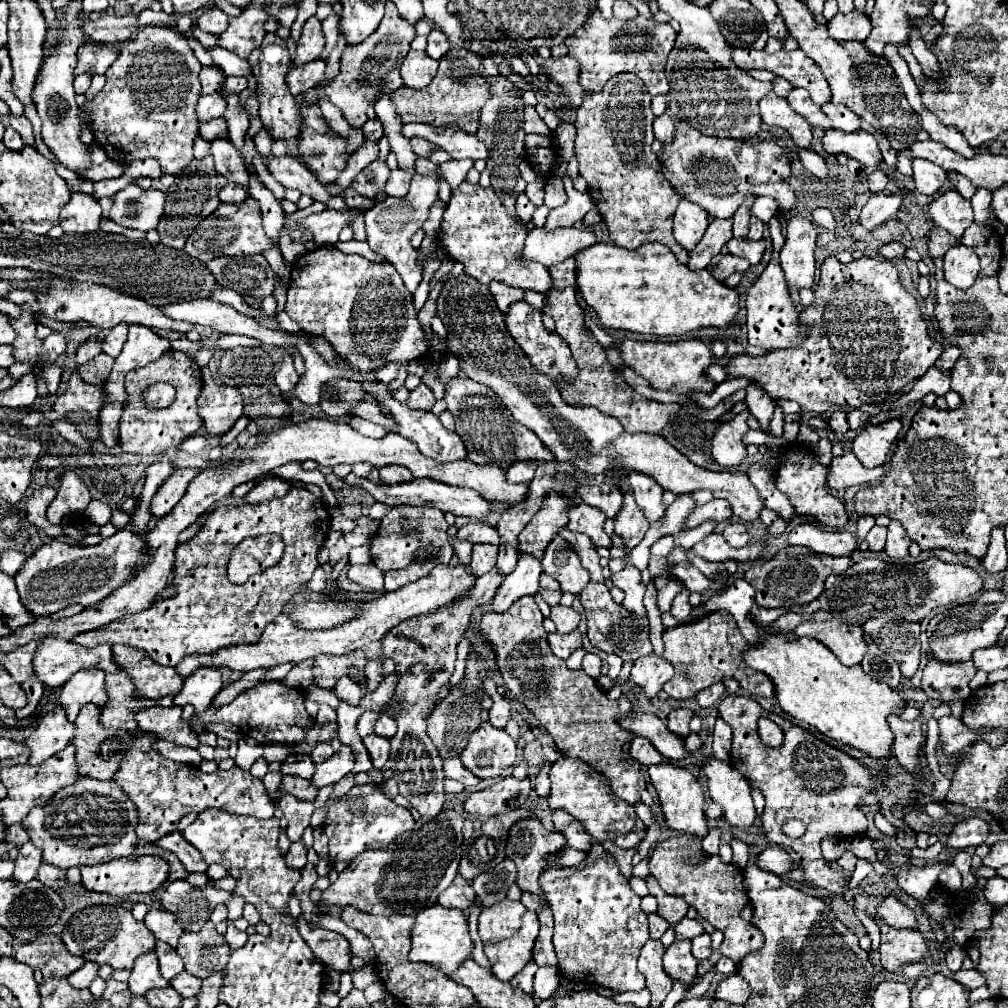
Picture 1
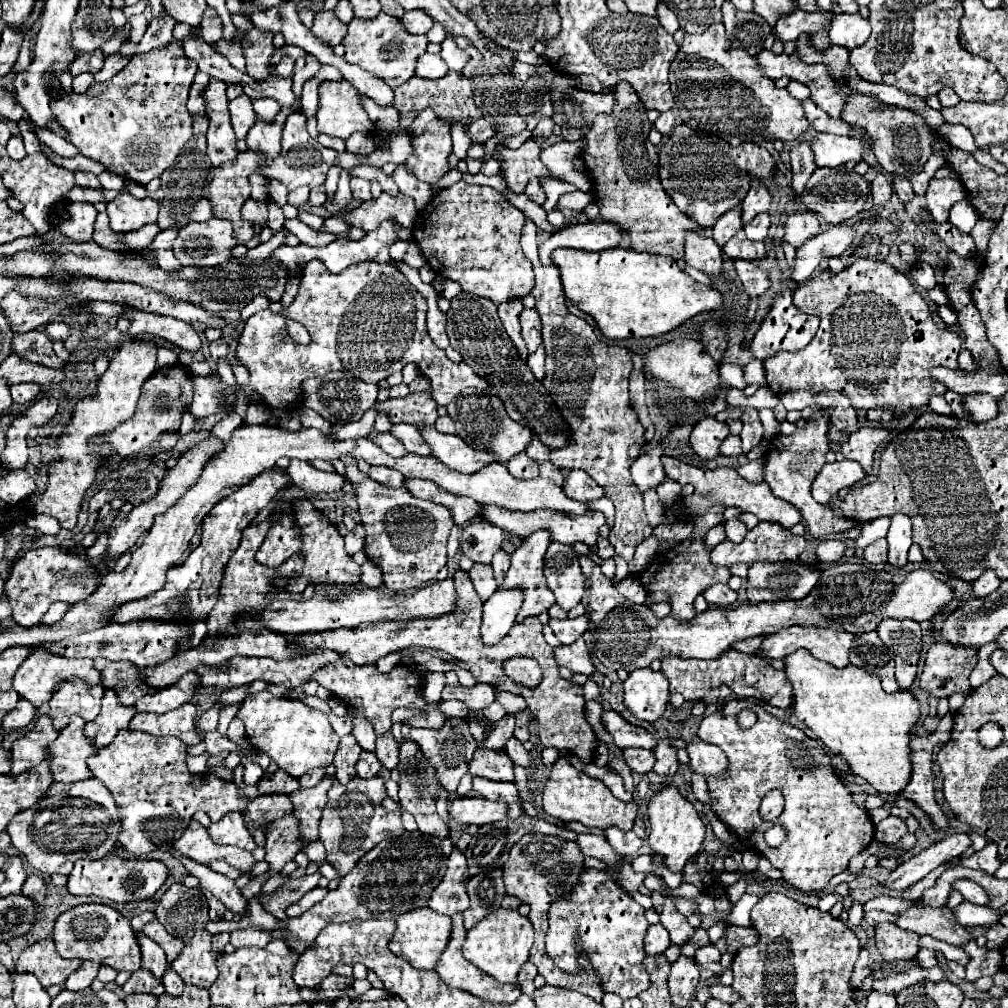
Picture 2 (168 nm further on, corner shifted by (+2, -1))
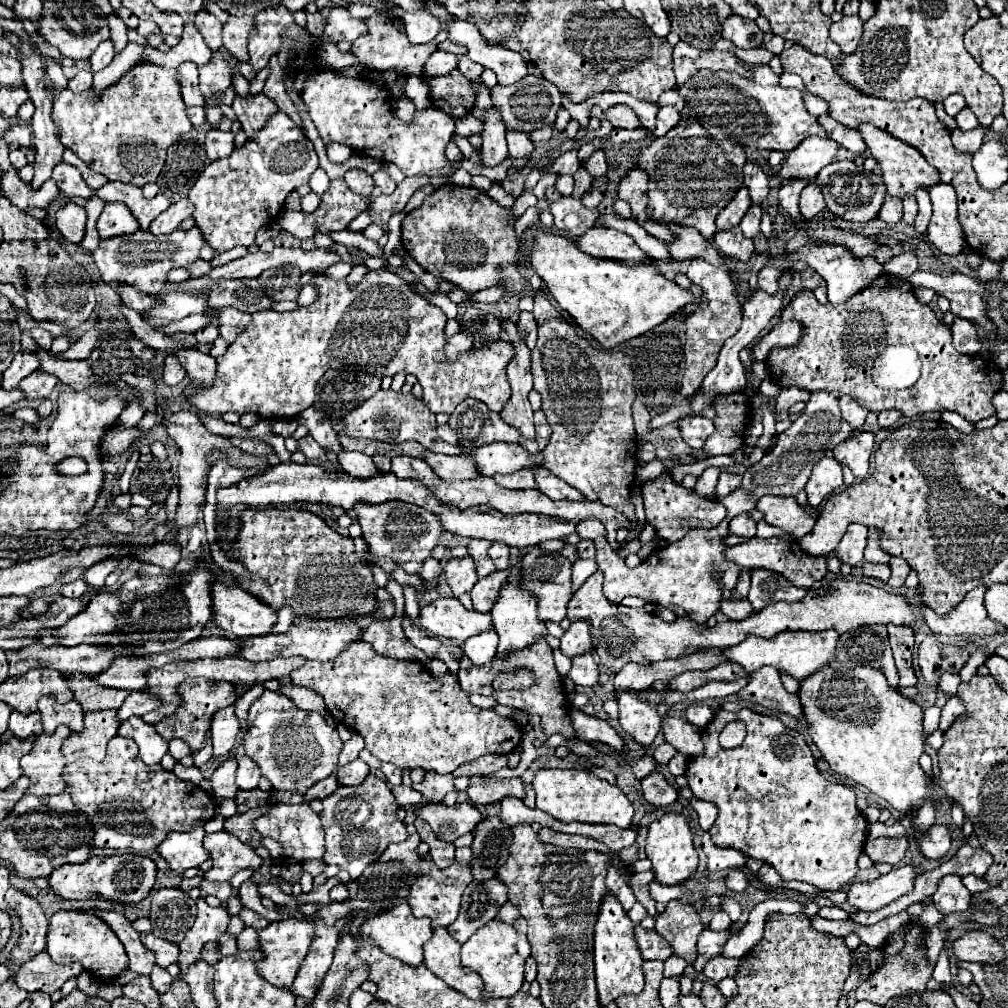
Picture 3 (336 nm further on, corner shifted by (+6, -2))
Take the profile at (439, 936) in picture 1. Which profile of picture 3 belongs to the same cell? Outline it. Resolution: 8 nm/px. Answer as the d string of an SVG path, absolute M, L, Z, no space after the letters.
M407 902L397 904L395 908L391 908L391 910L387 910L387 912L381 912L381 914L377 914L377 916L373 916L373 918L367 918L367 920L361 924L359 932L361 932L365 938L373 940L375 946L379 946L385 954L395 956L395 958L399 958L401 962L411 964L411 966L419 966L419 964L423 962L423 944L433 936L433 928L431 928L429 920L427 920L427 918L421 918L421 920L415 918L415 916L411 914L411 906L409 906Z

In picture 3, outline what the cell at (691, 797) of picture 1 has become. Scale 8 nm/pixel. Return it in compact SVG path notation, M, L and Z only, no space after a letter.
M665 814L659 822L653 822L649 826L647 844L645 844L647 858L653 862L655 882L663 886L679 886L689 882L697 872L697 852L693 846L693 834L689 830L687 820L681 814Z

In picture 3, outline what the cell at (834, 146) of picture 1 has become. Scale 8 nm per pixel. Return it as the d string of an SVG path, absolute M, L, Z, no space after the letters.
M811 136L799 144L799 148L791 150L785 158L783 166L777 170L779 184L787 180L813 180L821 168L833 162L839 144L831 138Z

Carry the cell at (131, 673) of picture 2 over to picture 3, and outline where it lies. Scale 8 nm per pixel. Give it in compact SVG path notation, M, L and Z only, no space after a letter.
M75 674L75 680L71 678L69 688L73 690L73 700L77 700L83 708L83 712L95 712L95 710L117 710L123 700L129 696L127 690L115 690L95 684L93 678L85 674Z

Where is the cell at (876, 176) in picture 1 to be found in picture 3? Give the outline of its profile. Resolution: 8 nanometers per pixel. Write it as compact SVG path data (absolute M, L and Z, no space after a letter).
M885 196L885 204L879 212L879 218L885 220L887 224L899 224L901 218L903 218L903 204L899 198L891 198L891 196Z

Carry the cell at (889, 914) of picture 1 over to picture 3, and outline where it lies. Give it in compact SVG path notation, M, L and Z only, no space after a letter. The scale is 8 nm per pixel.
M969 932L967 936L959 938L953 942L953 954L959 960L967 960L967 962L979 962L979 964L1001 964L1007 956L1005 948L987 932Z

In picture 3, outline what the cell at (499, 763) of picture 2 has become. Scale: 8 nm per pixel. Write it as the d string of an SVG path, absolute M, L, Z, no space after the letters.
M471 776L471 784L467 788L471 804L489 804L501 802L503 798L525 798L525 788L521 778L505 778L505 780L487 780L483 776Z

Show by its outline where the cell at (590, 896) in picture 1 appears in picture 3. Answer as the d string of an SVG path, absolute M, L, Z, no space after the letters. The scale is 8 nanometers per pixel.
M605 894L601 912L595 924L595 980L597 980L599 1004L607 1006L609 1002L617 1000L623 994L643 992L645 978L643 978L641 964L643 964L643 958L633 938L633 922L629 920L619 900L615 900L613 894Z

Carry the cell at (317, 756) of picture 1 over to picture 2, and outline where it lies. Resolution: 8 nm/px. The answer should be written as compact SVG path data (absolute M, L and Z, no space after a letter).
M317 767L317 769L307 771L305 775L301 775L301 777L299 777L301 787L313 787L313 785L323 777L323 775L325 775L325 767Z

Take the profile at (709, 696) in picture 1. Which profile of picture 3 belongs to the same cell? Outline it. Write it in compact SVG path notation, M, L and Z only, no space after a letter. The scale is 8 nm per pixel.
M689 704L685 714L687 714L687 720L697 728L705 728L713 718L713 712L707 704Z

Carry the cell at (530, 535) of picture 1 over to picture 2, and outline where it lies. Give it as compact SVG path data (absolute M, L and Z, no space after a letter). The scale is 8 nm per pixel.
M535 531L527 539L523 539L521 545L511 553L511 567L505 575L503 587L505 589L519 587L519 589L525 591L525 601L523 601L523 607L519 609L517 621L523 621L529 615L539 615L541 611L547 611L555 603L555 597L551 595L551 589L547 587L547 581L545 581L545 575L543 575L543 557L545 557L549 543L551 543L549 531Z

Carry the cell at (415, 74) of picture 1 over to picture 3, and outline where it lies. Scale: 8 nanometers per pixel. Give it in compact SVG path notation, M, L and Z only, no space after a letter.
M437 50L435 54L429 56L429 62L425 66L427 76L439 76L439 74L449 74L451 70L455 70L459 64L459 56L451 54L451 52L443 52Z

